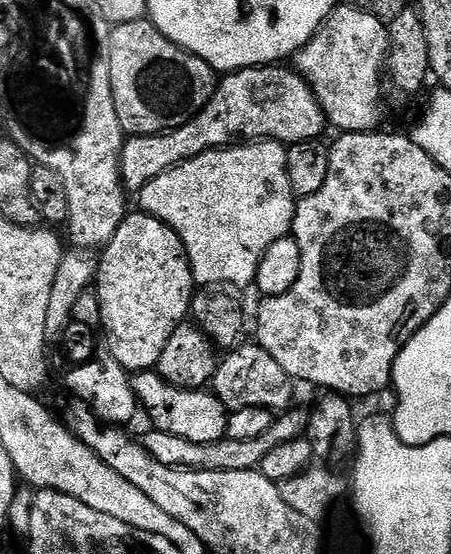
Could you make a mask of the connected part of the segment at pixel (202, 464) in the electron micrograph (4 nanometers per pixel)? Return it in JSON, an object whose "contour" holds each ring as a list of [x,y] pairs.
{"contour":[[[287,410],[275,419],[274,425],[260,438],[244,438],[243,440],[217,440],[216,442],[188,442],[188,438],[176,438],[176,434],[168,434],[150,430],[146,437],[141,437],[140,443],[164,466],[186,468],[190,472],[231,472],[232,470],[255,471],[261,465],[264,454],[268,450],[276,450],[284,442],[299,439],[307,431],[308,416],[305,411]]]}

